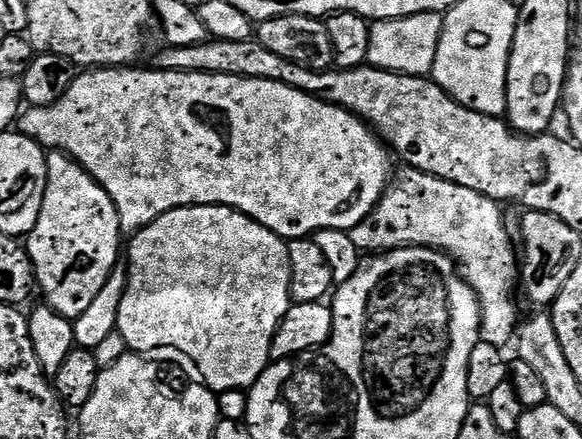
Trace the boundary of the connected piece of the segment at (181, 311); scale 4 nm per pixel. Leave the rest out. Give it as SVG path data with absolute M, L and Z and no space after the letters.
M181 207L172 209L172 213L164 213L164 217L156 217L152 225L133 232L128 239L128 251L130 247L130 259L128 258L127 289L123 300L120 302L117 334L124 337L127 348L134 353L151 353L161 347L171 347L182 355L194 359L198 366L201 382L205 383L211 391L221 393L224 391L243 391L254 386L255 381L266 372L272 360L270 350L276 329L280 321L288 313L292 306L290 298L290 286L292 285L292 269L288 257L287 240L280 238L272 229L260 225L252 217L240 213L234 207Z

